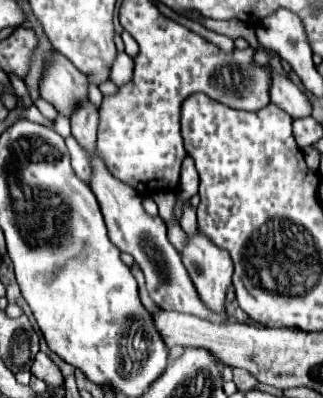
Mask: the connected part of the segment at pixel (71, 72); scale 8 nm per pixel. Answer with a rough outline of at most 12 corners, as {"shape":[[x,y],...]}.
{"shape":[[54,51],[40,81],[42,99],[70,117],[88,99],[88,77]]}

